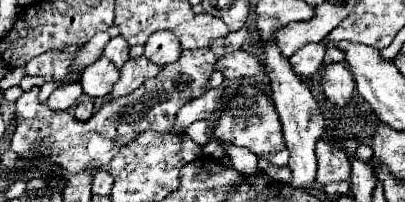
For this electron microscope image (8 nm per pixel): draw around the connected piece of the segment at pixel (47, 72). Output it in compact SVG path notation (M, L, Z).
M69 46L65 50L49 50L41 56L35 56L33 60L29 60L25 64L27 74L39 74L45 78L45 82L51 80L65 80L69 78L69 68L71 68L71 60L75 58L75 52L79 50L79 46Z

